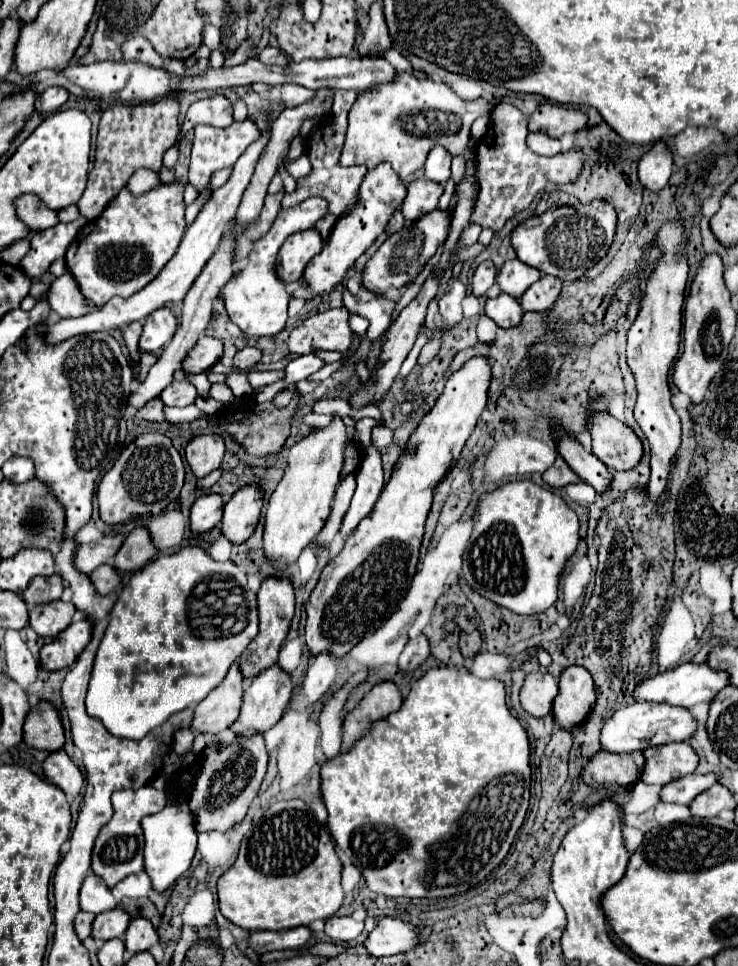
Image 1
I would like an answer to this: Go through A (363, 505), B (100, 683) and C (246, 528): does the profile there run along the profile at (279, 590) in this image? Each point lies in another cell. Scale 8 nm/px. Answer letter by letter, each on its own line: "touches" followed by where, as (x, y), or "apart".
A: apart
B: touches (258, 627)
C: apart

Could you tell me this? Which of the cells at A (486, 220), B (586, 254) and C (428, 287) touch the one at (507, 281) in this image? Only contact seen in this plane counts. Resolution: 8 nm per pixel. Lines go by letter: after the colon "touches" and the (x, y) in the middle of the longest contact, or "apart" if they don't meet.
A: apart
B: touches (529, 265)
C: apart

